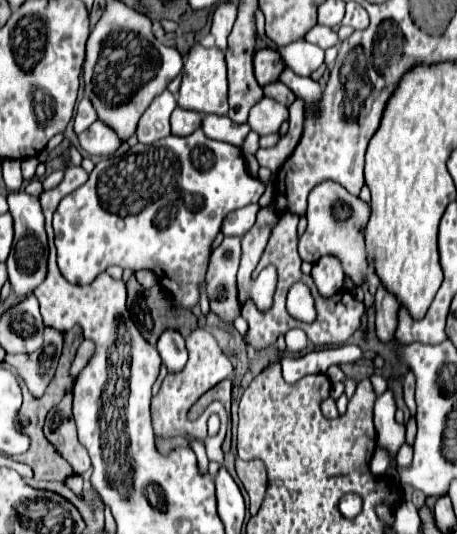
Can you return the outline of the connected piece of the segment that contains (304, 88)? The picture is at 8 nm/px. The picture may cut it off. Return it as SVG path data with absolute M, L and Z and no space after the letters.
M287 66L283 68L279 80L281 80L285 86L289 86L289 88L295 92L295 96L305 98L307 104L317 102L317 100L321 98L321 90L323 90L323 88L321 88L317 82L313 82L311 78L297 76L297 74L295 74L291 68L287 68Z

